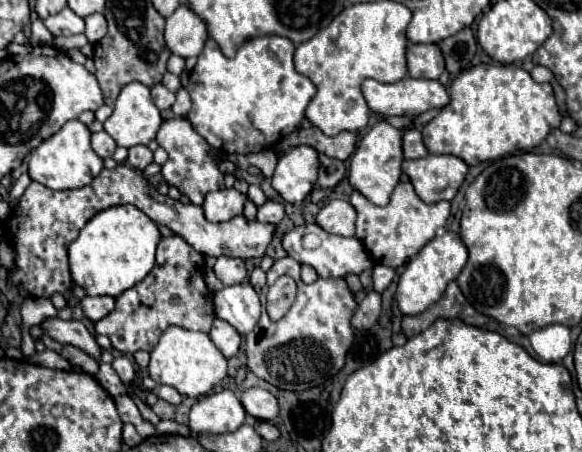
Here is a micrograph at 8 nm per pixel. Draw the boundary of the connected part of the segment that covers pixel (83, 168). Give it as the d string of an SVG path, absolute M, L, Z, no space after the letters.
M80 120L66 122L56 134L46 138L32 154L28 162L28 174L32 180L52 188L52 190L72 190L82 188L94 180L104 168L102 158L90 146L90 130Z

